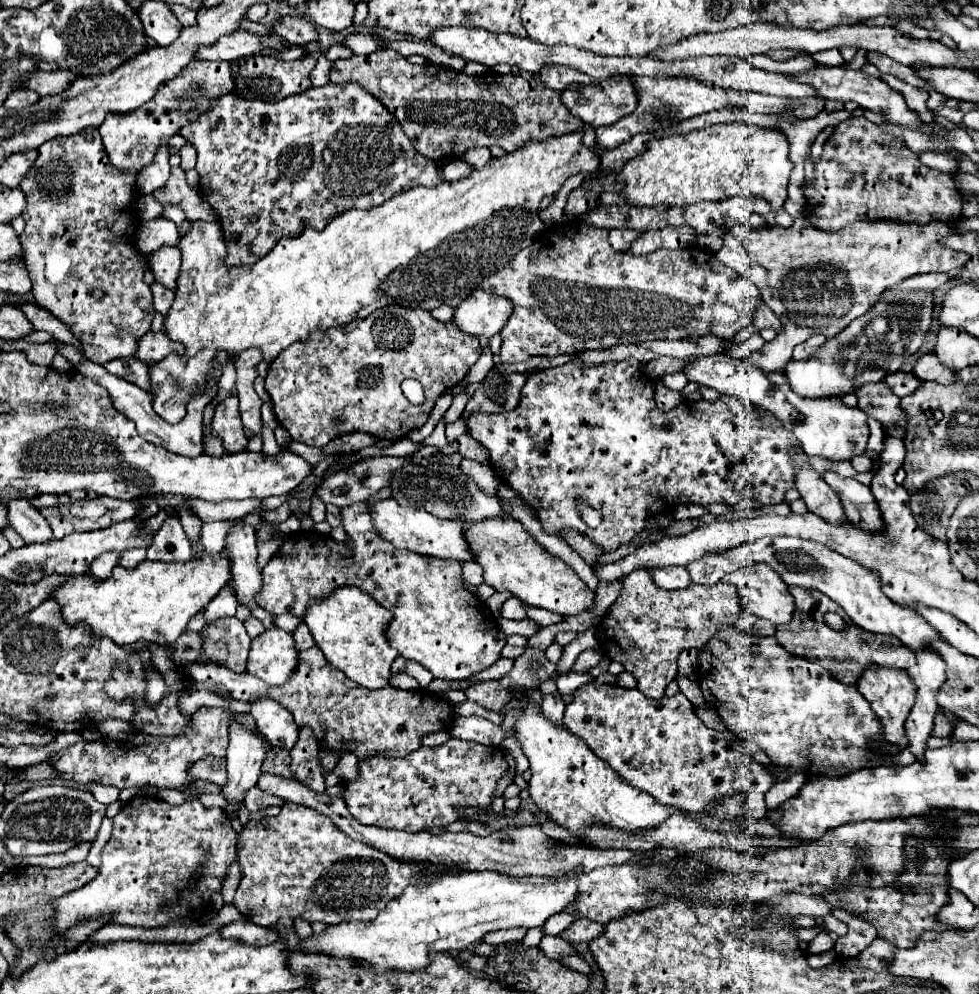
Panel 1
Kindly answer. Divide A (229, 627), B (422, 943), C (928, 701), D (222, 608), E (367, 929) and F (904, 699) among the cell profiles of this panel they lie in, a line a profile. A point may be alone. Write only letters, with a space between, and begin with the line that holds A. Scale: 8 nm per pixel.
A
B E
C
D
F

